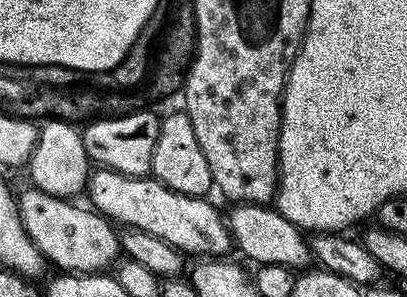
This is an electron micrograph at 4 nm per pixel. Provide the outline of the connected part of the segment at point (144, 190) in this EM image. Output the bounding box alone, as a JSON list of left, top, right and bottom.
[85,169,233,257]

